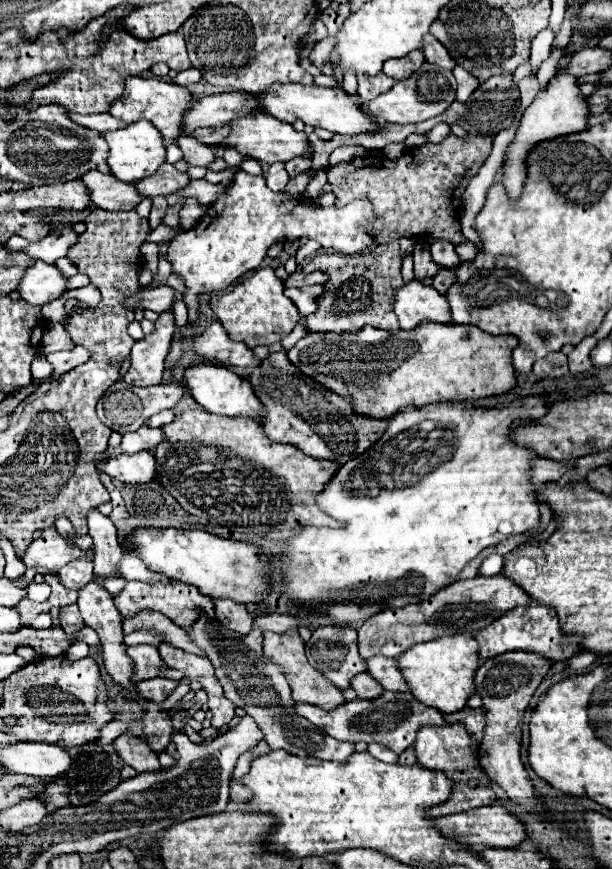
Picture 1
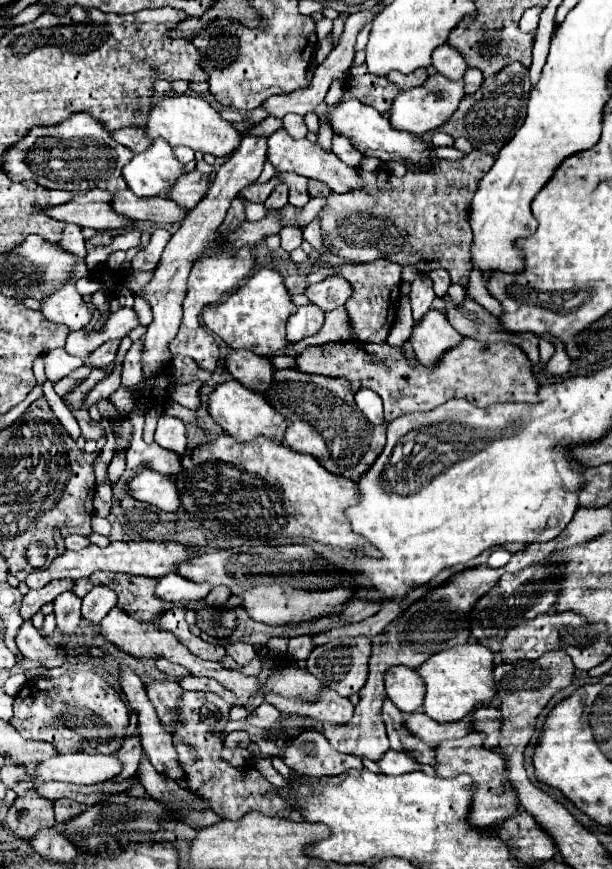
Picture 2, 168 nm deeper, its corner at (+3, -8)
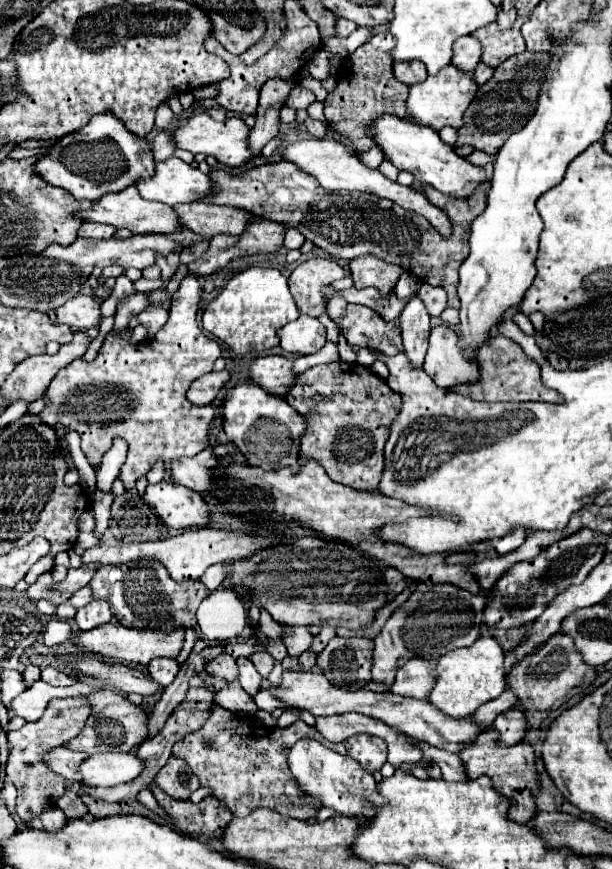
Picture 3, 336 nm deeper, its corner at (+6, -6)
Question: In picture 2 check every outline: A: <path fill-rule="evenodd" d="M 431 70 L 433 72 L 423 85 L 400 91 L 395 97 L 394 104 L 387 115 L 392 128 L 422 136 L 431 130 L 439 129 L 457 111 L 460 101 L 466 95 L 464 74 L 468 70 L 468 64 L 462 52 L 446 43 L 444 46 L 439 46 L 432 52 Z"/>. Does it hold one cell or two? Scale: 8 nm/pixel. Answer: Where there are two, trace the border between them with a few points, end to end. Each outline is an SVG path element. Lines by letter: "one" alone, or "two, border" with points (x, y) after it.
A: two, border (433, 72), (435, 71), (453, 80), (463, 79)

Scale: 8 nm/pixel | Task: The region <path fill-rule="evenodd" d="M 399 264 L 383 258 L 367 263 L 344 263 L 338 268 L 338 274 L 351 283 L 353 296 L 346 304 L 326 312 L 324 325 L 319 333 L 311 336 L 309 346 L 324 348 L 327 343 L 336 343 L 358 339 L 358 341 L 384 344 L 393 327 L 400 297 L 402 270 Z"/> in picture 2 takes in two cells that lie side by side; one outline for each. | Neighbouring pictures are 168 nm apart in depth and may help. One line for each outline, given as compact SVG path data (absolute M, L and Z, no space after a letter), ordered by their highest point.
M383 258L367 263L344 263L338 274L351 283L353 296L347 300L347 312L351 319L353 334L358 341L384 344L393 327L400 297L402 270L399 264Z
M343 305L326 312L324 325L319 333L309 338L311 340L309 346L324 348L327 343L344 342L354 338L351 319L346 306Z

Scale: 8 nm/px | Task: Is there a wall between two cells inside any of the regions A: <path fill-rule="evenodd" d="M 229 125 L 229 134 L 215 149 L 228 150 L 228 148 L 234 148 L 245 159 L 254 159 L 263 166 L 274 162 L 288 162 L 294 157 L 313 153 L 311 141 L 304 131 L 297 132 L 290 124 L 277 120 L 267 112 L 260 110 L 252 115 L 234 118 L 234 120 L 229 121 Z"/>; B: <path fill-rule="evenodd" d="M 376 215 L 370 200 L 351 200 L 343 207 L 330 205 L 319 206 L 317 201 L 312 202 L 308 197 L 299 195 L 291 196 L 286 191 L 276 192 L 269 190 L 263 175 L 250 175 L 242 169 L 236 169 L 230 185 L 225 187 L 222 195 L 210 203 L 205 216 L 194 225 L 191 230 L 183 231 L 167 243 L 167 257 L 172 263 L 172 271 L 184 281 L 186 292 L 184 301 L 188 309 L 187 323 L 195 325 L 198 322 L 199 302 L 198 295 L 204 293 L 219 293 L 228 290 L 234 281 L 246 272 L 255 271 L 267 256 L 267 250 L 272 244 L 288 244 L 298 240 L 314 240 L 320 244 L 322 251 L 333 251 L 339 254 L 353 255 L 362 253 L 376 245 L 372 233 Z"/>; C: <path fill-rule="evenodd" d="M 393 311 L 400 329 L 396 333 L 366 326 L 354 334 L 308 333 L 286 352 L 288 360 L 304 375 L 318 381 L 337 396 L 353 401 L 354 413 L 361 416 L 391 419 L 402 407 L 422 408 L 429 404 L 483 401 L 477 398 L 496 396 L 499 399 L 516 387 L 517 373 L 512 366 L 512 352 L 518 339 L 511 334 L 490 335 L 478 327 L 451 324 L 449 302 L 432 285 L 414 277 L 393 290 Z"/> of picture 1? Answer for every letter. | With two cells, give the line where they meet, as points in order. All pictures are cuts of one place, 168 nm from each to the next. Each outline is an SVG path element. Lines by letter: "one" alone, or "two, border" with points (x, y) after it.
A: one
B: one
C: two, border (449, 322), (422, 321), (410, 329), (400, 329)

